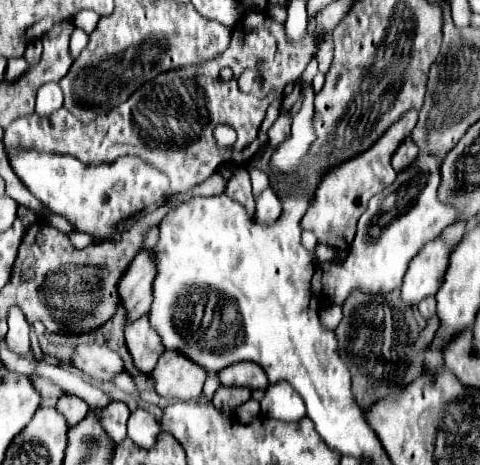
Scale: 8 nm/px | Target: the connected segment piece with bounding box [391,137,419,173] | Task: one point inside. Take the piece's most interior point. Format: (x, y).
(406, 152)

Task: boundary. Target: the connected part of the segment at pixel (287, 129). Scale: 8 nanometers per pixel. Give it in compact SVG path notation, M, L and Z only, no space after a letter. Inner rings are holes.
M281 112L275 123L268 130L269 143L271 148L277 147L291 132L292 117L290 112Z

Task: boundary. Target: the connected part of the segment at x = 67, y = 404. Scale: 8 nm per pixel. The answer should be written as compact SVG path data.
M67 395L67 397L61 397L57 401L57 411L67 419L67 423L73 427L77 425L89 411L87 403L75 395Z

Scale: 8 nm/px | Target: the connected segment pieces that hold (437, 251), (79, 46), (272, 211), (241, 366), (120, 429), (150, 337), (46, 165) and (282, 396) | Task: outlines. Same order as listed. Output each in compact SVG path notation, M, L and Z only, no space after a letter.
M441 237L425 243L421 251L413 257L401 287L401 297L409 305L419 303L425 297L431 297L439 291L445 271L449 267L451 245Z
M75 29L75 31L73 31L73 35L71 35L71 45L69 45L71 57L73 57L73 59L77 59L79 53L85 49L87 39L89 39L89 37L87 37L85 31L81 31L81 29Z
M267 187L259 195L253 195L255 199L255 217L259 221L275 221L281 215L281 203L273 195L273 191Z
M248 361L226 367L219 373L219 377L225 387L249 386L254 389L263 389L268 386L266 373L261 373L256 363Z
M113 401L113 405L105 407L101 413L97 413L99 425L105 429L105 435L113 445L119 445L125 441L127 435L127 419L129 419L129 409L121 401Z
M147 315L141 317L141 321L135 321L133 325L125 327L125 345L133 357L137 371L143 375L149 375L153 371L159 355L163 353L161 337L153 333Z
M5 147L5 153L13 173L33 193L33 197L37 197L53 213L67 217L77 227L77 231L95 235L101 241L117 233L119 227L123 227L121 223L129 217L138 213L140 218L141 212L146 215L154 211L166 195L171 195L169 177L163 171L151 167L141 157L119 157L111 165L87 167L73 157L45 155L33 149Z
M269 385L263 401L261 413L265 417L275 417L281 421L299 421L307 417L303 399L293 391L291 385Z

